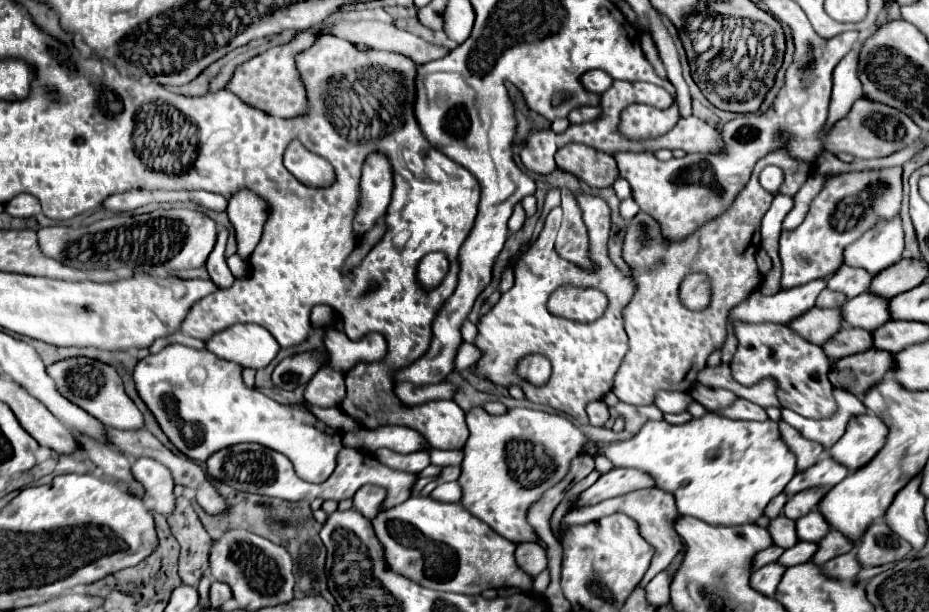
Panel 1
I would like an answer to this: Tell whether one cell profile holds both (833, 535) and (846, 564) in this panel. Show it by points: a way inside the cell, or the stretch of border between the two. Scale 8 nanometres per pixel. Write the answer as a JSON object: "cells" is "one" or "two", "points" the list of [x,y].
{"cells":"two","points":[[823,567],[832,558],[855,551]]}

